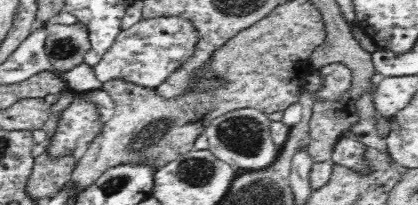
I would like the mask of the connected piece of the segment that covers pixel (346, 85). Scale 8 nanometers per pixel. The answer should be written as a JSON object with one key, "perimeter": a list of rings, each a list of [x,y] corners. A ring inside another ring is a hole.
{"perimeter":[[[330,62],[319,67],[319,71],[323,74],[325,85],[315,91],[315,99],[337,101],[351,87],[352,71],[346,65]]]}

